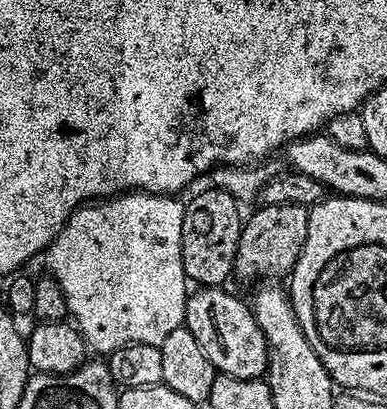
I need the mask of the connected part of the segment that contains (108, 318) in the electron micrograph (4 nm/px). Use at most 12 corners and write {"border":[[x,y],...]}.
{"border":[[128,190],[45,249],[88,349],[184,327],[184,201]]}

